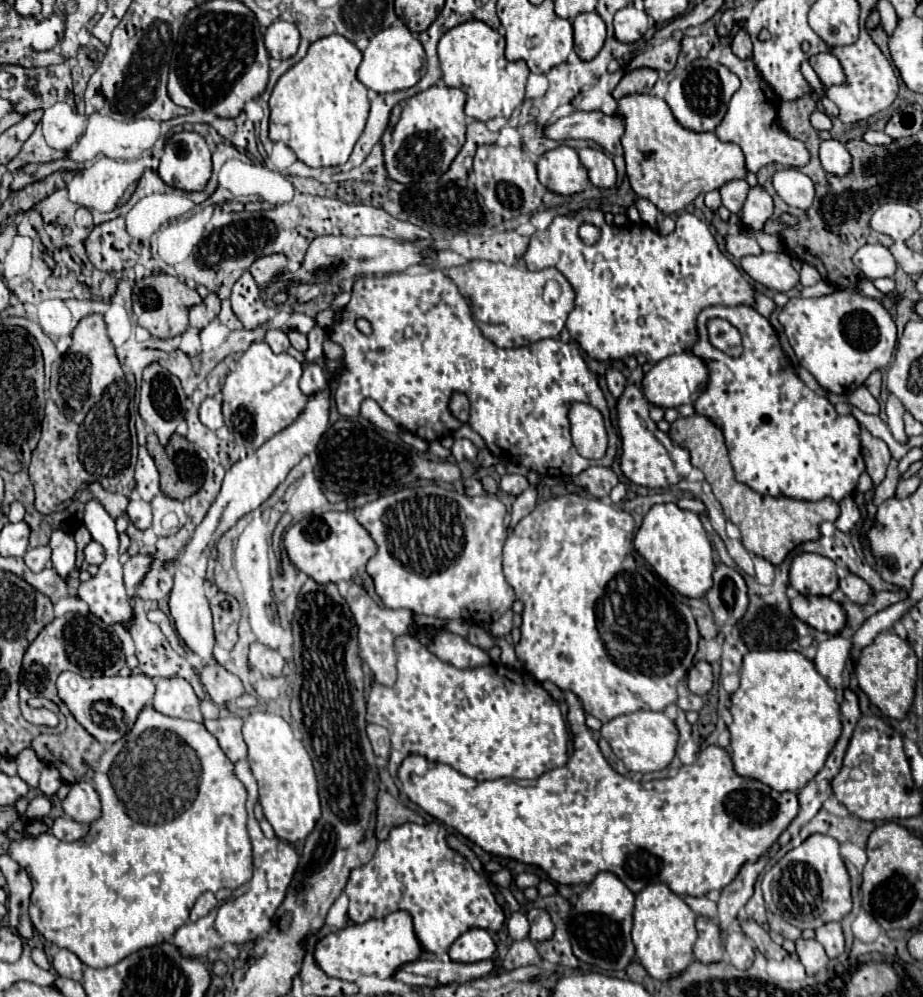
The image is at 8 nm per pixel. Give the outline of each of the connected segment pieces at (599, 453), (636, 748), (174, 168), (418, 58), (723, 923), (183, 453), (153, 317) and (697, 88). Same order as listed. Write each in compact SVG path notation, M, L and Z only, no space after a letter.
M591 405L571 407L571 437L579 453L587 459L601 459L607 453L607 431L601 413Z
M635 711L629 715L619 715L601 727L601 737L611 745L613 753L625 763L633 773L649 773L665 769L675 757L677 747L677 727L663 711Z
M181 131L167 139L159 177L183 191L201 191L211 177L211 151L199 133Z
M393 25L383 31L379 31L363 51L363 61L359 65L357 77L359 81L377 93L389 93L399 89L409 89L421 79L421 67L425 59L425 49L421 41L405 27L405 25Z
M761 857L757 863L747 863L739 871L737 879L731 881L725 889L721 889L721 899L719 899L719 927L725 933L729 925L733 923L737 911L749 901L755 889L755 881L759 873L765 867L765 857Z
M155 433L147 435L147 449L161 475L161 491L171 499L187 499L203 485L205 469L185 437L175 435L167 447L159 443Z
M159 273L159 275L147 275L139 279L133 287L133 313L137 315L137 321L141 327L145 327L153 337L165 339L165 337L175 337L183 333L189 325L187 311L191 305L197 305L203 301L199 293L191 287L187 287L183 281L179 281L173 275Z
M697 59L689 63L675 79L671 79L665 93L665 101L671 105L675 119L691 131L713 131L723 119L731 95L739 89L739 79L721 63L709 59Z

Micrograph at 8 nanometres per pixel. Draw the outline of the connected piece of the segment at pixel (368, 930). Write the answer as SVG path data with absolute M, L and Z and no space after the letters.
M395 911L381 919L369 919L361 925L349 925L341 931L329 933L315 947L317 965L329 975L343 981L357 981L363 975L377 975L381 979L393 977L405 963L413 963L425 955L417 939L409 911Z

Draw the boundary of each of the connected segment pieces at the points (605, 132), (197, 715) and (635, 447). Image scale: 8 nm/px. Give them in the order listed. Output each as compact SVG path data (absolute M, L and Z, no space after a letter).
M575 111L543 127L543 137L547 139L553 139L553 141L593 139L611 155L623 155L623 149L619 143L621 135L623 135L623 121L619 121L619 115L607 117L603 113Z
M181 677L157 679L157 693L153 699L153 707L169 717L203 721L203 715L199 711L199 699L193 687Z
M627 385L627 389L625 389L625 393L621 395L621 399L617 401L617 411L619 411L619 431L621 431L621 443L623 443L623 457L621 457L621 469L623 469L623 473L633 481L633 483L637 483L637 485L643 485L643 487L669 487L669 485L675 485L675 483L679 483L681 481L681 475L677 473L677 467L675 467L675 463L673 463L673 459L671 459L671 455L669 455L669 451L673 451L675 449L675 455L679 455L679 449L685 449L685 447L679 447L679 445L675 445L671 439L669 439L669 435L667 433L663 433L663 431L659 431L657 429L657 425L649 419L649 401L645 399L645 395L641 393L641 389L637 389L635 385Z

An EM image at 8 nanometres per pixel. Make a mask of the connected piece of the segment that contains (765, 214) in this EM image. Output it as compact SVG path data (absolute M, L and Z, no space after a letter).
M755 185L749 189L745 205L741 209L741 221L751 229L761 229L763 223L773 215L773 199L771 195L761 187Z

